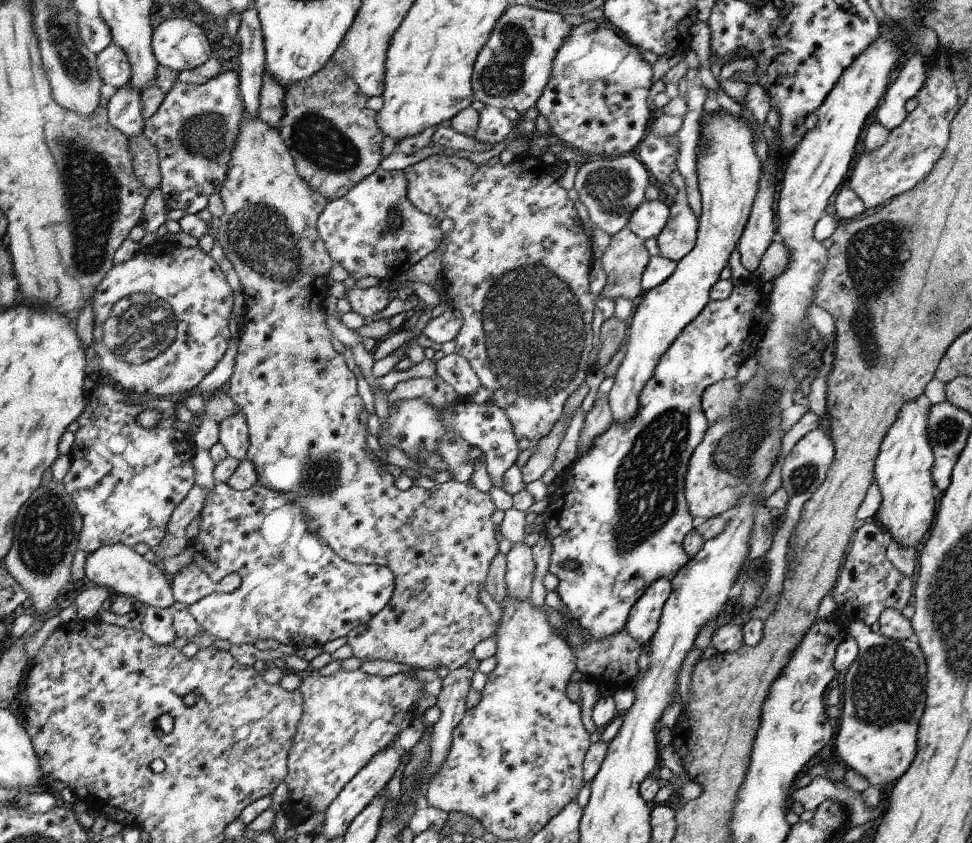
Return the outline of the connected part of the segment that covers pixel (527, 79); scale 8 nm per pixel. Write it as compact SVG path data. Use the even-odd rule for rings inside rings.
M524 5L508 7L474 62L471 87L475 98L485 105L514 109L519 114L535 106L550 78L556 52L572 28L563 15L552 11Z

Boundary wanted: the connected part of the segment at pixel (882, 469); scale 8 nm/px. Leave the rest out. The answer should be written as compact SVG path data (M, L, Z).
M923 396L902 406L896 422L888 430L875 460L874 478L882 502L874 520L900 546L916 548L933 526L938 505L938 491L932 480L934 452L928 442L928 414L930 402Z

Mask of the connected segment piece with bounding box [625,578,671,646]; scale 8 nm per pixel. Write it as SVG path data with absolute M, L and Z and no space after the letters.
M658 578L654 584L648 586L642 598L632 606L625 629L640 646L647 646L652 642L652 636L656 634L660 626L663 606L670 593L671 580Z

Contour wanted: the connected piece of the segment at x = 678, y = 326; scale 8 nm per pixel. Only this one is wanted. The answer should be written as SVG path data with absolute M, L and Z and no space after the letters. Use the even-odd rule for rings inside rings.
M715 107L703 111L700 116L696 178L702 212L698 218L697 239L694 248L677 262L672 276L656 288L643 292L636 301L628 329L626 354L608 394L613 422L624 424L636 418L640 392L654 376L658 360L711 300L710 289L719 281L720 272L728 265L730 255L738 246L762 176L760 159L753 148L753 130L748 123L742 113L733 116ZM702 142L706 142L706 146L700 146Z

